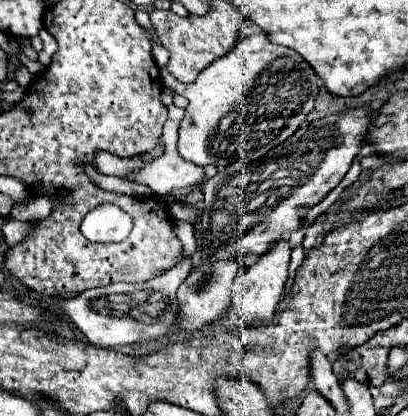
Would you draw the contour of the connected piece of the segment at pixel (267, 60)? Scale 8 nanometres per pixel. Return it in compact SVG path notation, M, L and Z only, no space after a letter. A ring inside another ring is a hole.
M247 24L241 30L241 38L233 52L225 54L221 60L215 60L209 64L195 82L181 84L173 78L165 68L160 68L161 82L163 85L179 92L181 96L187 96L189 106L185 108L185 118L179 126L179 142L177 150L179 156L187 162L193 162L197 166L229 166L233 162L253 162L261 156L265 156L269 150L273 150L277 144L285 142L307 118L307 114L313 110L313 102L317 98L317 74L315 70L291 48L273 44L269 34L265 34L255 24ZM283 62L285 68L281 70L277 64ZM267 74L283 74L285 78L267 78ZM229 94L245 94L237 104L231 104L229 108Z

